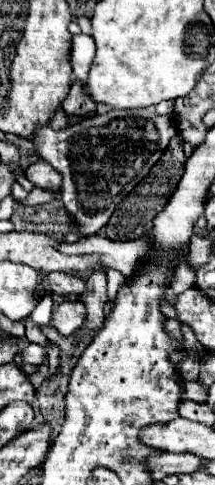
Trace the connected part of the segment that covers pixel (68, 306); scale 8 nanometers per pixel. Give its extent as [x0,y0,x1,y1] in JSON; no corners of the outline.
[51,301,85,335]

